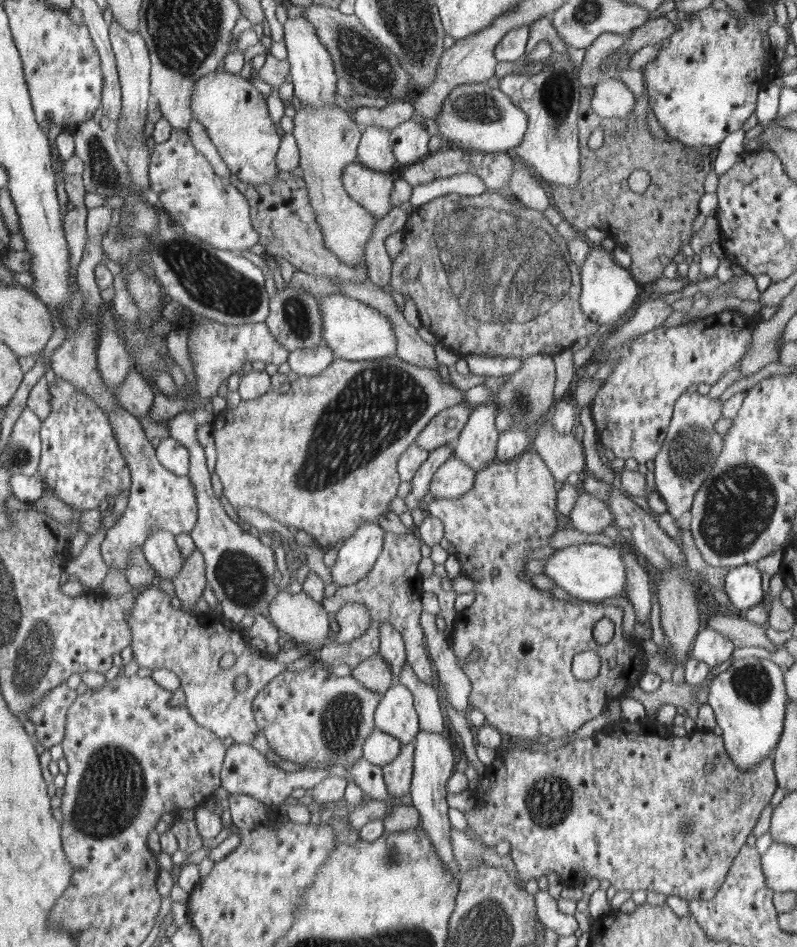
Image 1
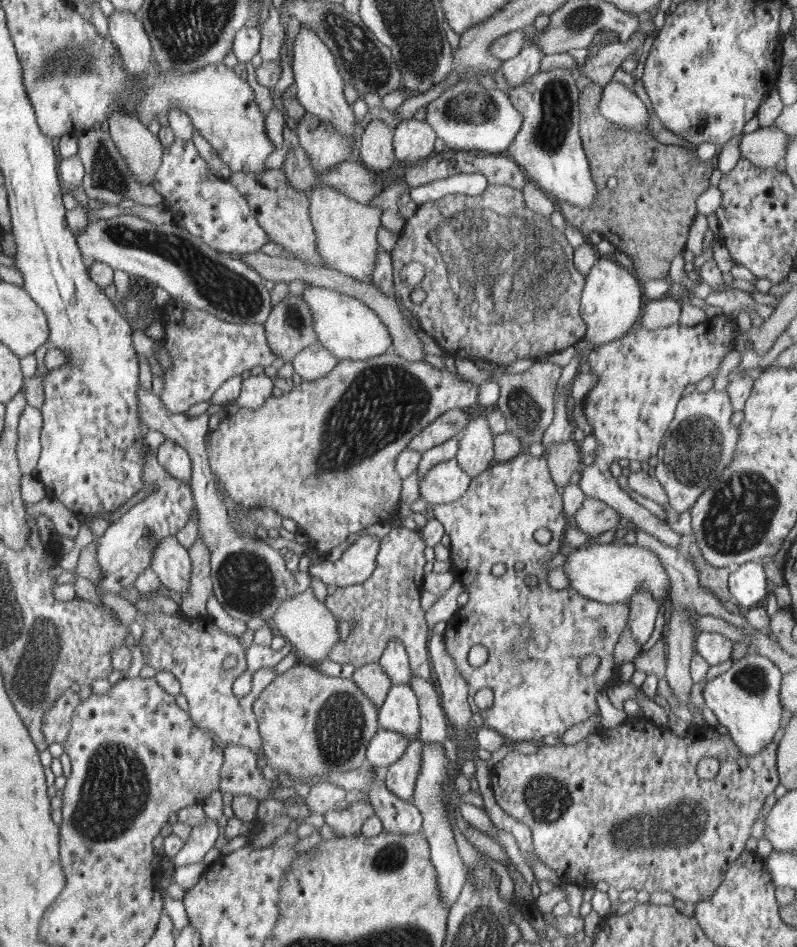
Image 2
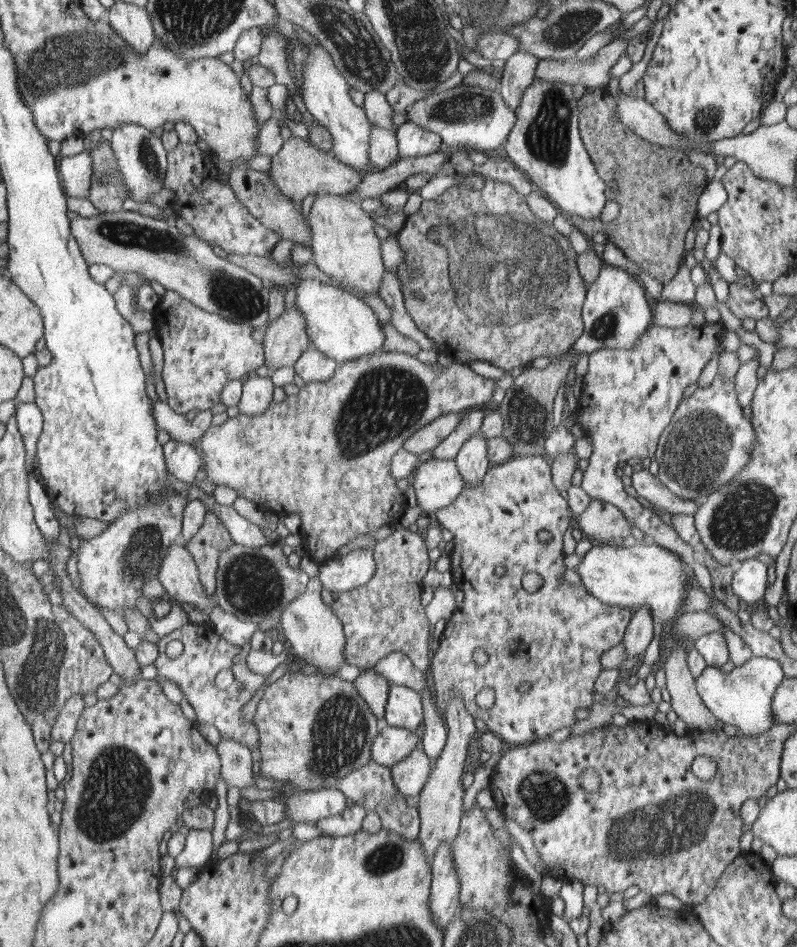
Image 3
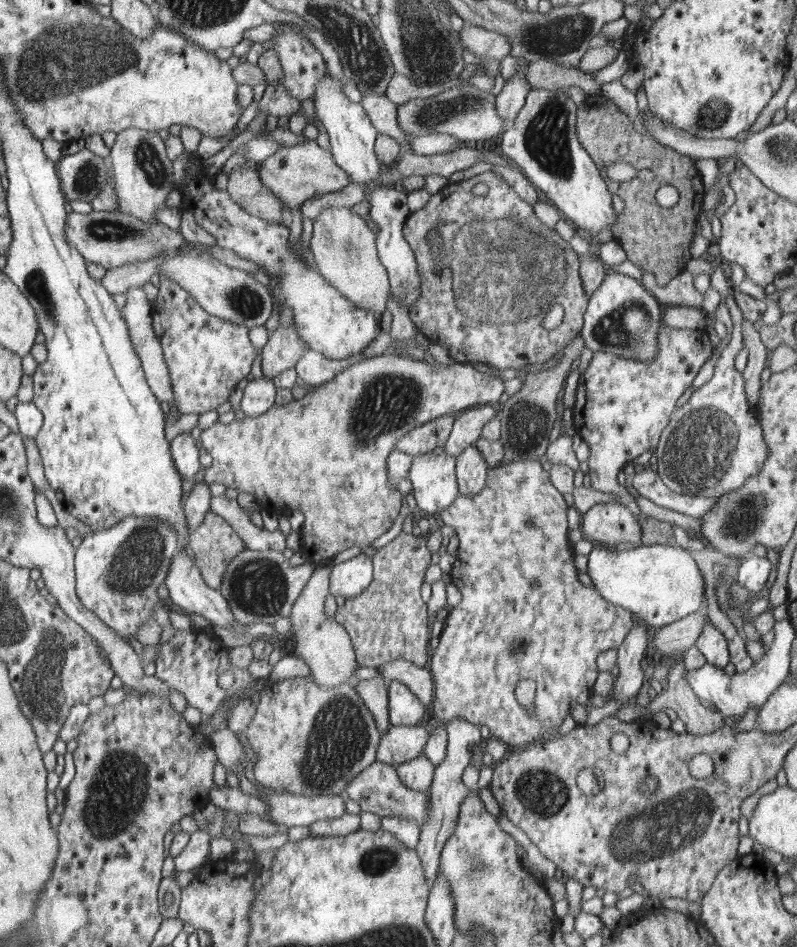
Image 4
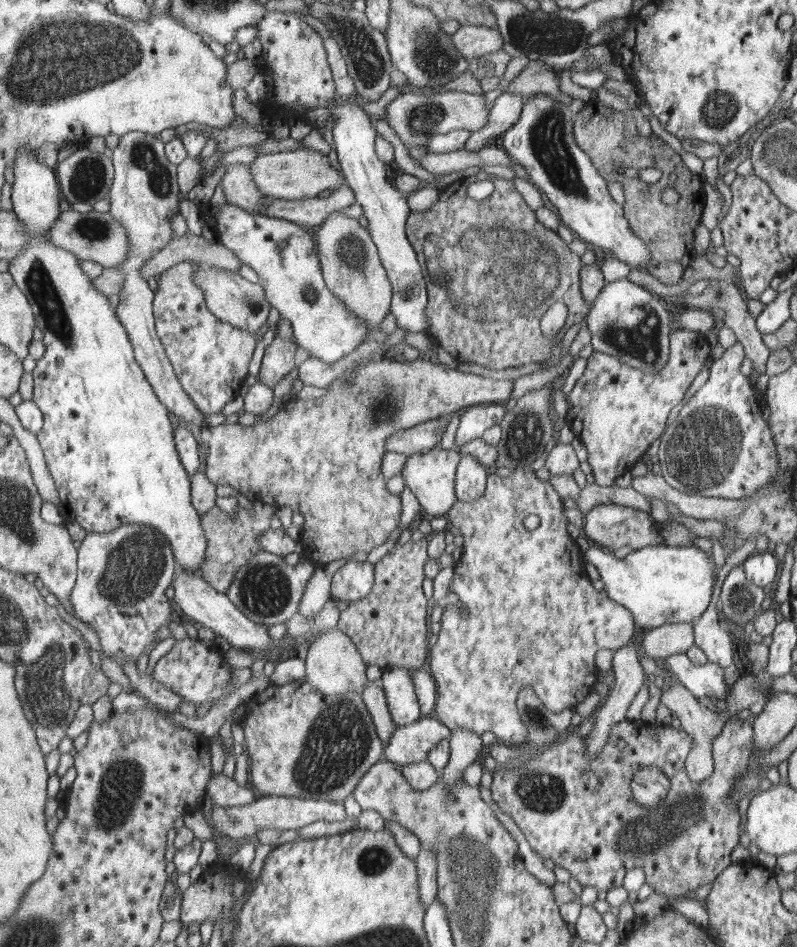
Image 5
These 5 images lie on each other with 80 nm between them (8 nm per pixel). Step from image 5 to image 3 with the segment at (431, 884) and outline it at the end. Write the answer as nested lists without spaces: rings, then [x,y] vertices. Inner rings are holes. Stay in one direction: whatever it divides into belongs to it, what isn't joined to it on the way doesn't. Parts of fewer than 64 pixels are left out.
[[[455,694],[451,700],[448,700],[446,714],[443,714],[443,717],[447,727],[447,741],[431,770],[429,779],[419,794],[419,806],[416,809],[421,822],[417,840],[423,846],[424,855],[427,856],[429,862],[436,855],[436,849],[443,840],[453,841],[458,836],[462,821],[462,796],[466,792],[462,785],[464,764],[466,764],[472,738],[479,737],[475,719],[466,711],[466,704],[459,694]]]

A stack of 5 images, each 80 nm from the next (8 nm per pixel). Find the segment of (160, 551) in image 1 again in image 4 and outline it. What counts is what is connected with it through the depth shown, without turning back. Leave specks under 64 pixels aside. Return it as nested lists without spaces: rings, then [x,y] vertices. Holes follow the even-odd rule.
[[[181,547],[181,551],[175,554],[175,560],[172,561],[170,569],[168,569],[167,579],[164,584],[168,588],[172,603],[179,606],[185,614],[202,616],[202,618],[205,618],[210,623],[210,627],[228,626],[236,621],[235,615],[232,614],[230,604],[220,594],[220,590],[213,590],[207,586],[202,572],[195,564],[194,558],[188,549]]]

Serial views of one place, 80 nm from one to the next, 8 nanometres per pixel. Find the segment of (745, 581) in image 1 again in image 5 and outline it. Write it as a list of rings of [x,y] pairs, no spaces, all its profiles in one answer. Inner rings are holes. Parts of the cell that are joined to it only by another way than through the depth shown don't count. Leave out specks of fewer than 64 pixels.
[[[772,553],[750,554],[742,566],[745,578],[762,589],[772,588],[778,578],[778,562]]]

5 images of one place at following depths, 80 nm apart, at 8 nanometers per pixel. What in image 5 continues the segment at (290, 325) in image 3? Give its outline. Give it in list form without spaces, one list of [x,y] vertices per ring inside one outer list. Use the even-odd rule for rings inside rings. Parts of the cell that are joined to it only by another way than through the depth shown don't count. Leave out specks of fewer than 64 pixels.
[[[276,333],[274,340],[265,350],[259,370],[259,383],[272,389],[279,387],[282,379],[295,367],[294,353],[297,348],[294,338],[286,340]]]

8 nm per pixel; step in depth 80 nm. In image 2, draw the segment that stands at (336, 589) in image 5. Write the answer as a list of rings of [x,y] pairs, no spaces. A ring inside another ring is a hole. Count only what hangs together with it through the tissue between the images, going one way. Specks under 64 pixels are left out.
[[[362,535],[335,562],[327,558],[320,564],[306,564],[302,573],[320,579],[326,586],[350,587],[362,585],[375,571],[380,539]]]

